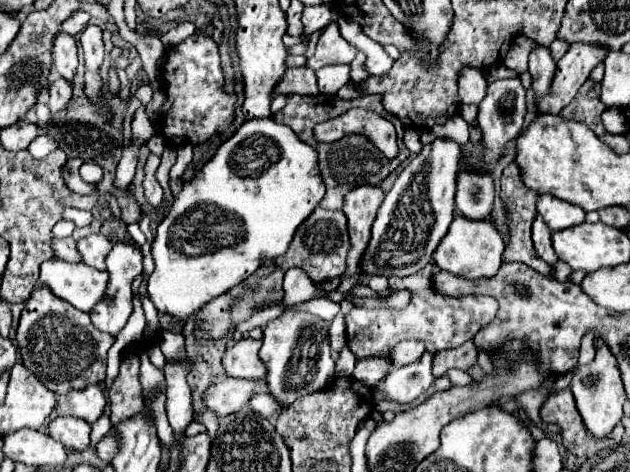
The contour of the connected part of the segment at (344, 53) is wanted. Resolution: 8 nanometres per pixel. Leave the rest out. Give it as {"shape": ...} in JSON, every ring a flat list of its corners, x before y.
{"shape":[[330,23,324,33,318,39,316,53,308,59,308,67,314,71,324,67,324,65,334,65,334,63,352,63,356,57,356,47,350,45,338,31,338,23]]}

